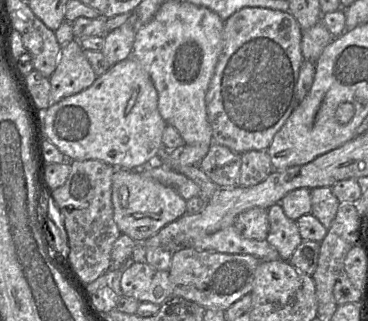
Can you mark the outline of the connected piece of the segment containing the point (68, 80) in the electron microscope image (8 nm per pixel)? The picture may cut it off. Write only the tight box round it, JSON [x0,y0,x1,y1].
[49,40,96,103]

